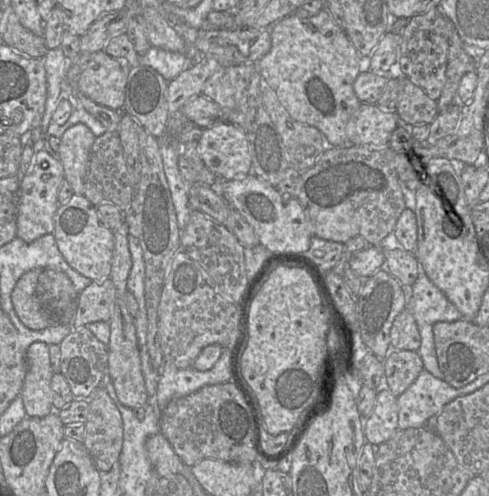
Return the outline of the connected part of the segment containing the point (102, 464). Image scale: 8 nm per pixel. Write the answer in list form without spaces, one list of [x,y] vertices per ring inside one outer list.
[[[104,387],[94,390],[90,397],[83,444],[95,467],[101,473],[109,472],[118,462],[123,446],[122,417]]]

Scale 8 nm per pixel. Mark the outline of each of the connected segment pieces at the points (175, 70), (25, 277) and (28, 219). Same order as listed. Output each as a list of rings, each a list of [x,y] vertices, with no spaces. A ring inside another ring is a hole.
[[[150,46],[146,53],[139,55],[139,65],[152,67],[170,81],[183,70],[190,68],[191,59],[188,57],[188,52],[172,52]]]
[[[42,269],[23,274],[17,281],[11,299],[21,322],[30,330],[39,331],[51,324],[61,324],[47,311],[36,295],[36,284]]]
[[[34,151],[32,163],[25,174],[21,176],[18,193],[17,237],[26,243],[52,234],[54,231],[54,217],[59,208],[58,191],[64,182],[64,169],[61,162],[46,151]]]

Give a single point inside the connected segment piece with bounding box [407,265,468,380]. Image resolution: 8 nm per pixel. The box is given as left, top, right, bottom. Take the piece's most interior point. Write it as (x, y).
(429, 305)

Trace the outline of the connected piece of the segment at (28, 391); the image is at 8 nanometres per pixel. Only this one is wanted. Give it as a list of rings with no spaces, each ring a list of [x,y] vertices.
[[[34,342],[25,354],[26,375],[19,395],[22,397],[28,418],[44,418],[52,412],[58,412],[52,405],[51,379],[54,372],[50,363],[49,348],[43,342]]]

